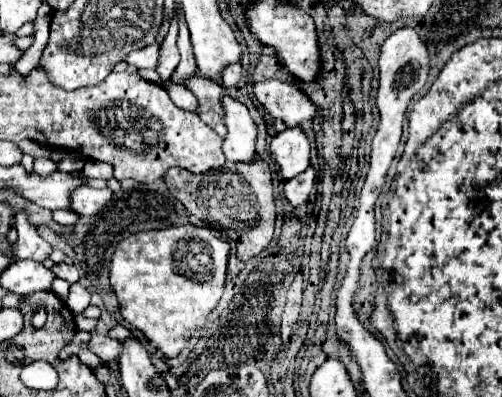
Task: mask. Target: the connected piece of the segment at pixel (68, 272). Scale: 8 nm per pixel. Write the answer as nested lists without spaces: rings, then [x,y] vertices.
[[[65,262],[55,264],[51,270],[55,272],[57,278],[63,278],[63,280],[67,280],[67,282],[71,282],[71,284],[79,280],[79,272],[77,272],[77,268],[75,268],[75,266],[69,266],[69,264],[65,264]]]

